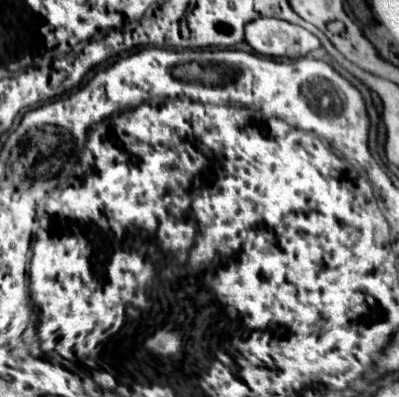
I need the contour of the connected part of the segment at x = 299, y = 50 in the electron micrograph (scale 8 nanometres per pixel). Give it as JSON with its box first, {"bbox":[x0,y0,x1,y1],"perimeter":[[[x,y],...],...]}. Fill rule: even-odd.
{"bbox":[246,18,320,58],"perimeter":[[[256,18],[246,26],[246,42],[264,56],[300,58],[320,48],[320,40],[302,26],[276,18]]]}

